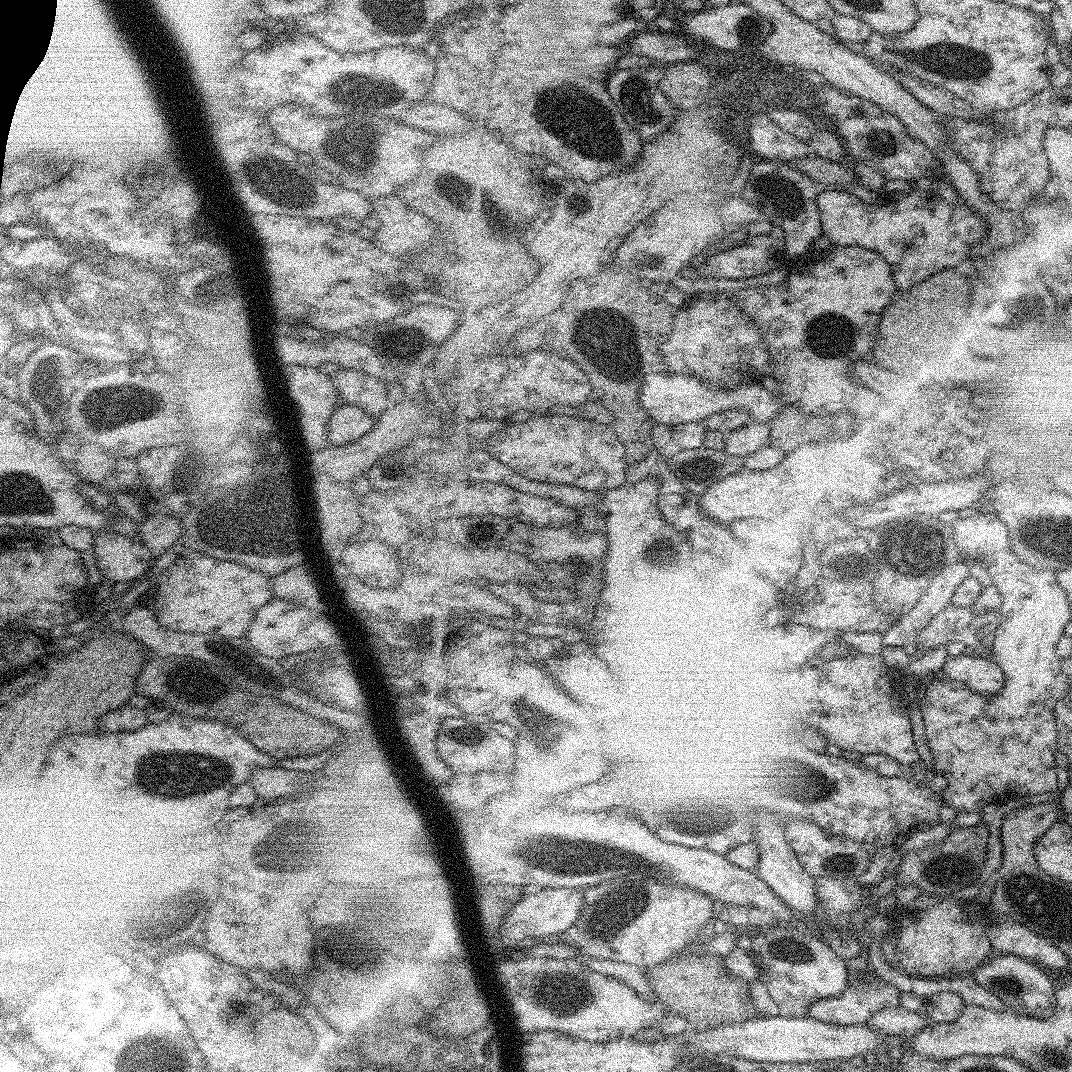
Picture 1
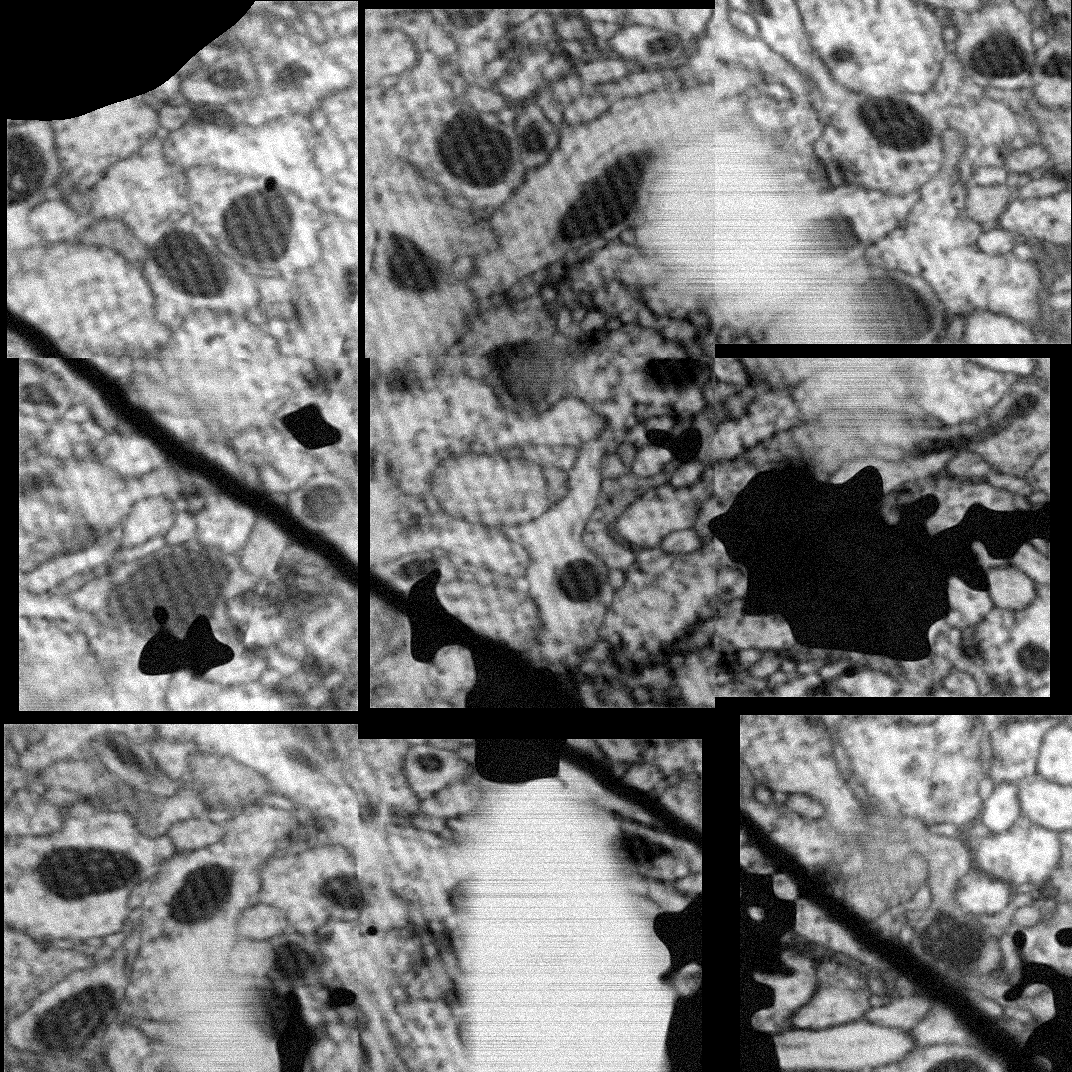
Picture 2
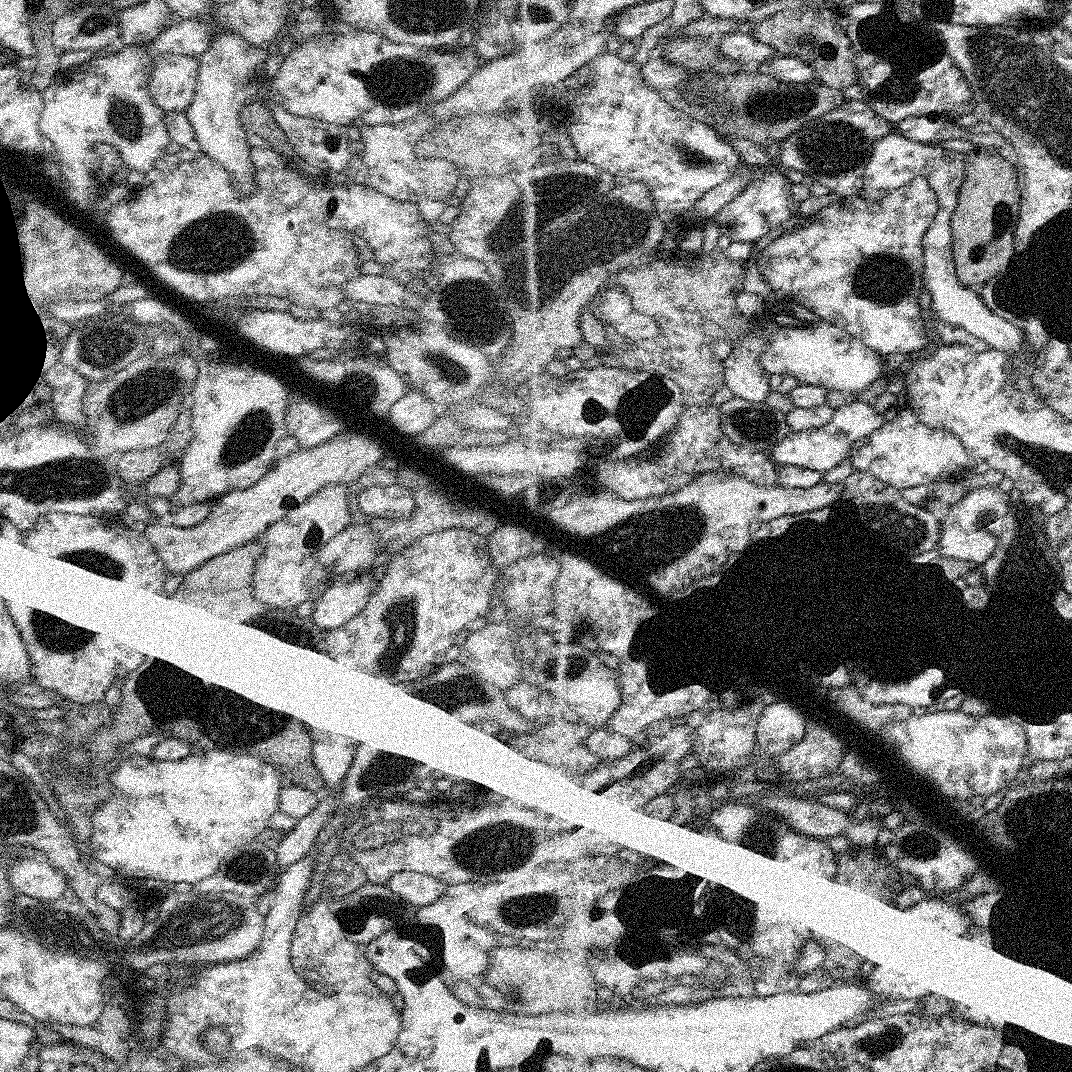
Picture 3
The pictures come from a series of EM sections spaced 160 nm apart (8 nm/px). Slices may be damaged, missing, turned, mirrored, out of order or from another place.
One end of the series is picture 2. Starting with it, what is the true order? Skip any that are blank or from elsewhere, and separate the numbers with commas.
2, 1, 3

